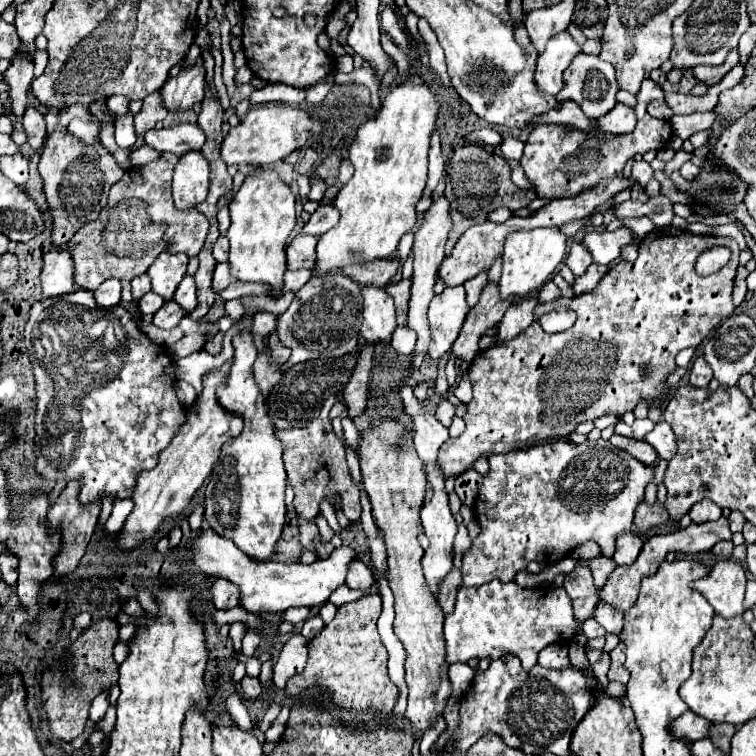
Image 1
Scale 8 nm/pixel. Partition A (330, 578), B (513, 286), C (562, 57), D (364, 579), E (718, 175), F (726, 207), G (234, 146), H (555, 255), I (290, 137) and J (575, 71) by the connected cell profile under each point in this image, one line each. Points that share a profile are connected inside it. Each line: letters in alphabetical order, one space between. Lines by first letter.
A
B H
C
D
E F
G I
J

